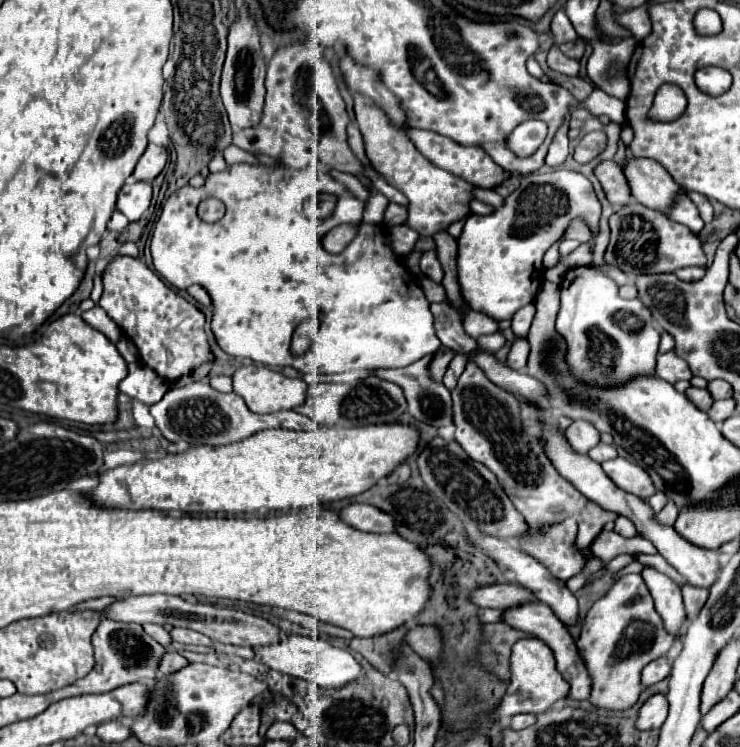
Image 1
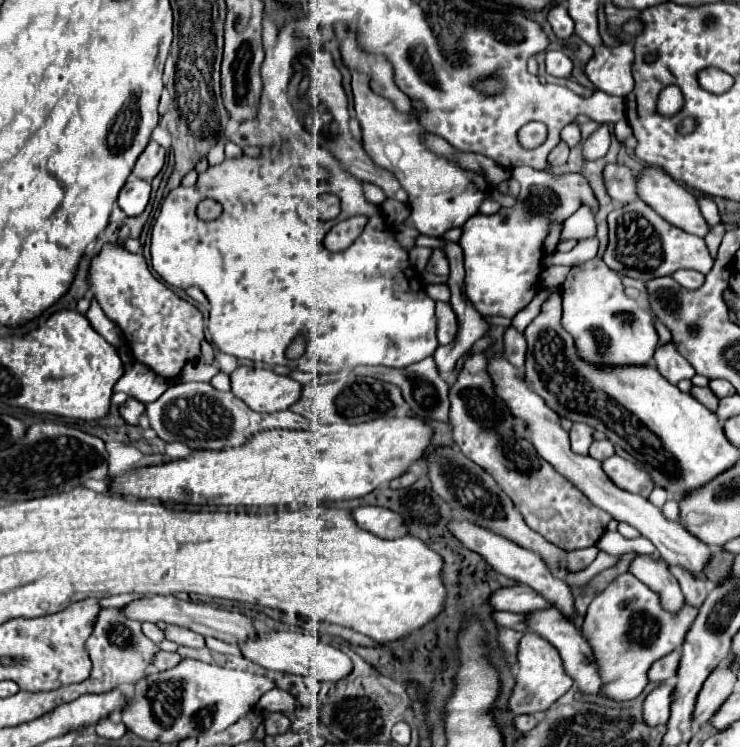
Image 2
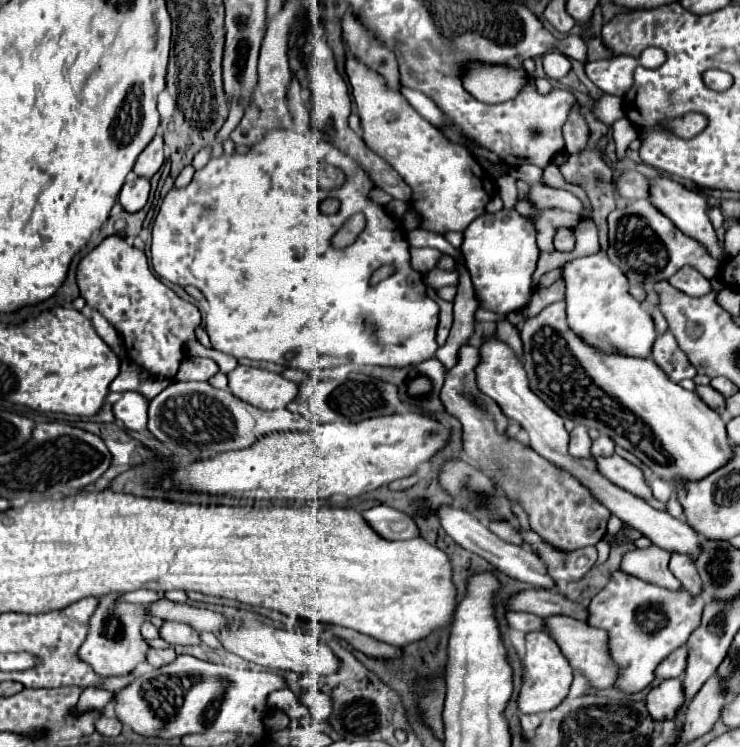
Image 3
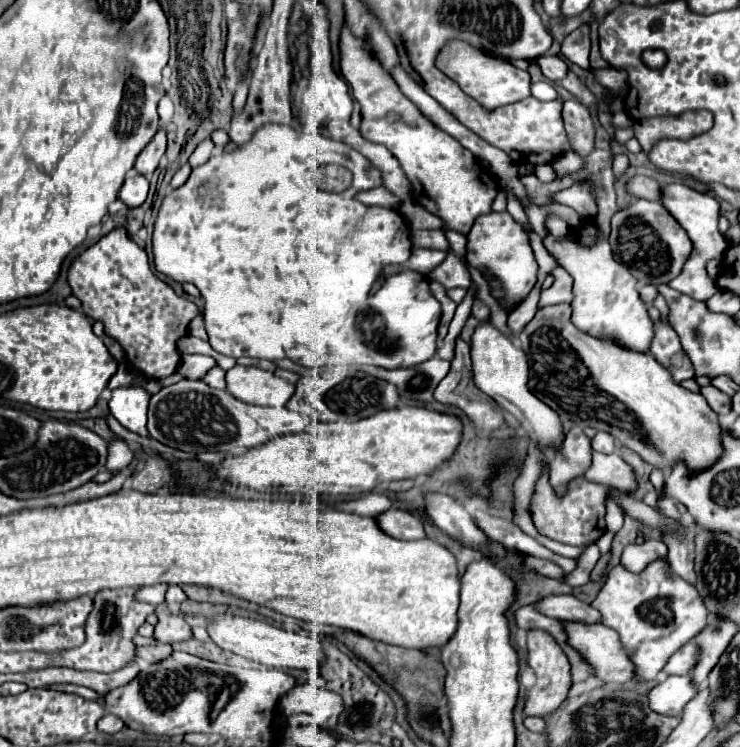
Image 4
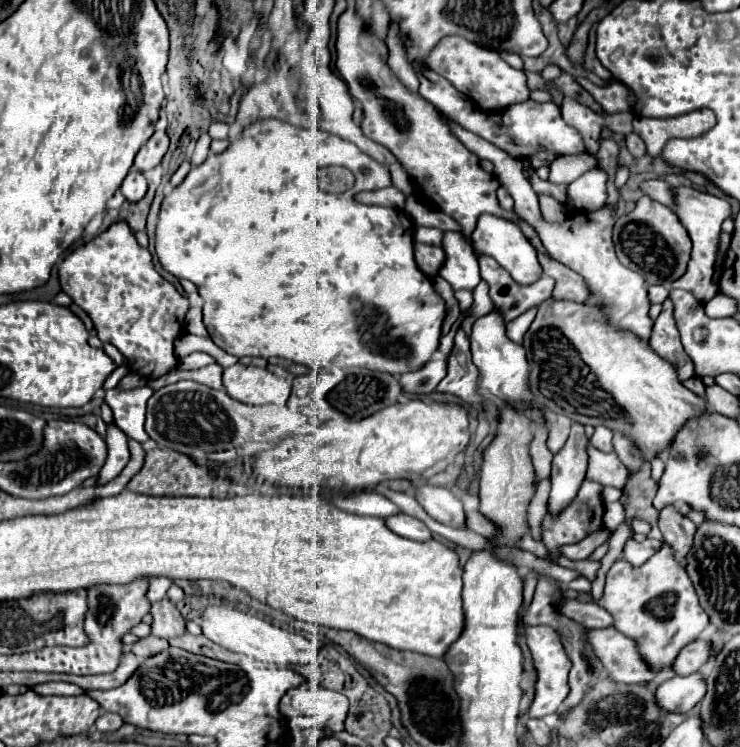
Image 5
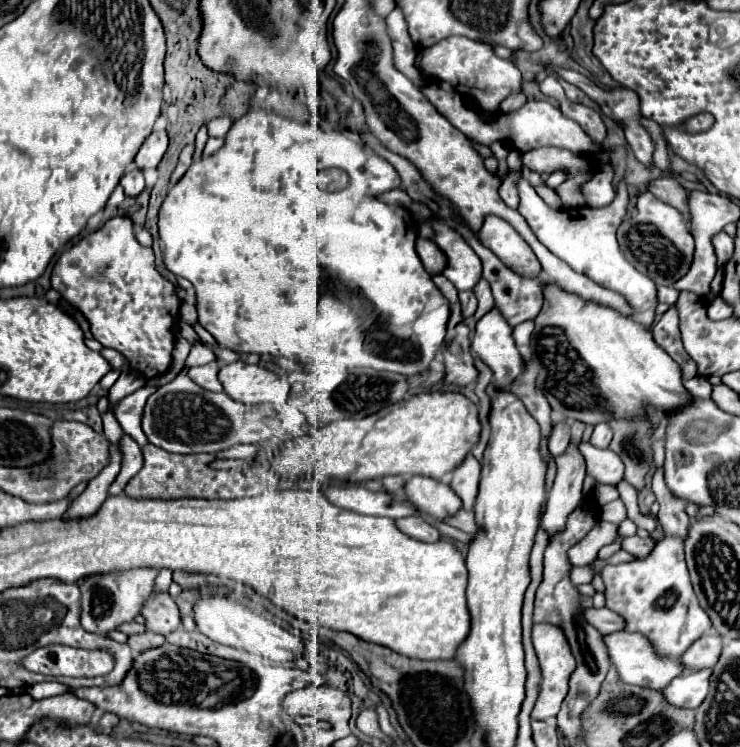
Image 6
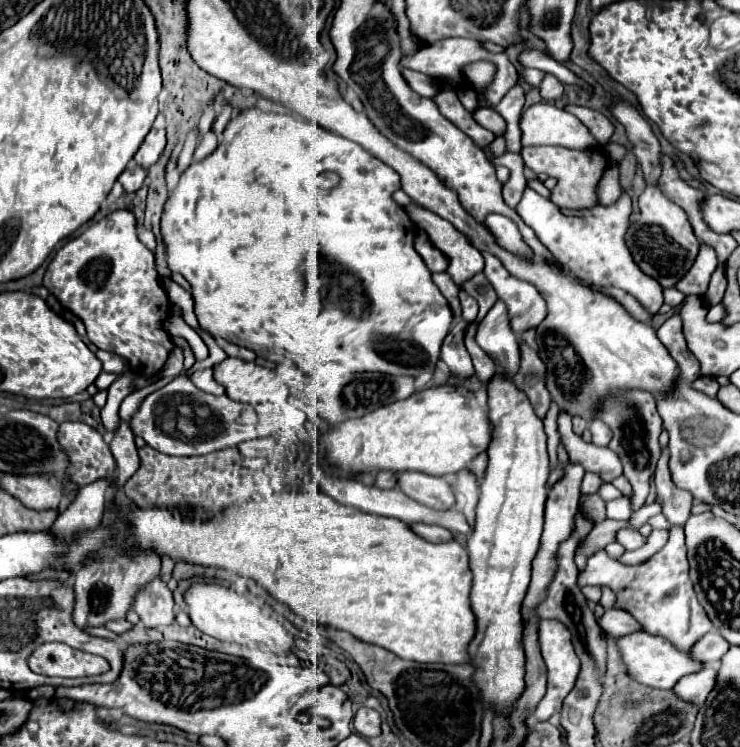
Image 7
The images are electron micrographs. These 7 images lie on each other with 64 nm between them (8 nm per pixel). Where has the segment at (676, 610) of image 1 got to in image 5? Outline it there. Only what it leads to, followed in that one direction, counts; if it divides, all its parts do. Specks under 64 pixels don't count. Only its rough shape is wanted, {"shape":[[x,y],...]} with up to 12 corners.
{"shape":[[646,538],[624,544],[624,560],[632,566],[644,564],[662,542]]}

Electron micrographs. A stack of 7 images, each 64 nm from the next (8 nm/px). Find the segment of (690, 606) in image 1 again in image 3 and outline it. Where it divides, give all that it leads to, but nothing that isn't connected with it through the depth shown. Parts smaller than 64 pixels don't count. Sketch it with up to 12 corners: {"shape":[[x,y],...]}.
{"shape":[[672,554],[670,570],[692,596],[702,592],[702,580],[688,556]]}

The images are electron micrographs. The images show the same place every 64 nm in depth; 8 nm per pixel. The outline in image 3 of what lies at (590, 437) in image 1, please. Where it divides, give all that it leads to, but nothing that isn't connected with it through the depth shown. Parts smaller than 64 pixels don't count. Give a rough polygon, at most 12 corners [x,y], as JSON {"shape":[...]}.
{"shape":[[586,426],[570,432],[570,454],[590,458],[590,436]]}

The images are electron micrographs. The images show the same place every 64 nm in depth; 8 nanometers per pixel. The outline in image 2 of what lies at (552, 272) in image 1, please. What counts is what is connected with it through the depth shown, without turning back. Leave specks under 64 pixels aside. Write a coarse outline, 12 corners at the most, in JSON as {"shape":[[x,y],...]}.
{"shape":[[548,266],[544,286],[560,288],[568,266]]}

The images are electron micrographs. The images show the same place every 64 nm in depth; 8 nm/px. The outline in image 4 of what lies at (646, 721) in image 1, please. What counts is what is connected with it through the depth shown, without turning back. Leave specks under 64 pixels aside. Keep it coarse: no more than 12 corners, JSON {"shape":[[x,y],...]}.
{"shape":[[668,676],[650,690],[650,710],[680,716],[698,688]]}

